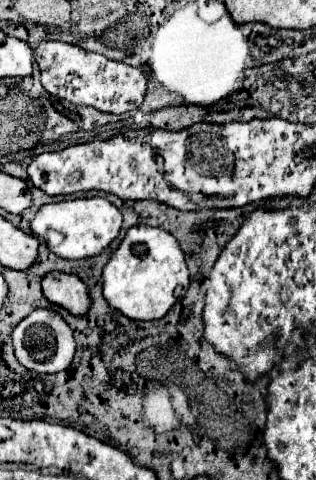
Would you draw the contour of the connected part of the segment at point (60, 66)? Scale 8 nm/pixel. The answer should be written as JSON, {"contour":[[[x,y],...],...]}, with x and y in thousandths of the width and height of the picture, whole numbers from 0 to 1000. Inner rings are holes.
{"contour":[[[139,83],[108,100],[108,121],[133,150],[133,179],[152,196],[228,217],[291,221],[323,233],[392,238],[437,225],[462,196],[462,158],[392,129],[342,125],[323,113],[278,108],[241,92]]]}

